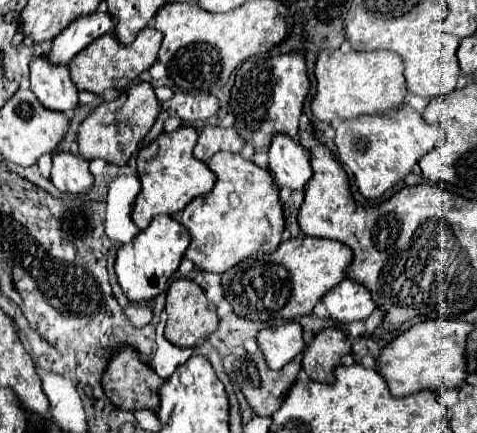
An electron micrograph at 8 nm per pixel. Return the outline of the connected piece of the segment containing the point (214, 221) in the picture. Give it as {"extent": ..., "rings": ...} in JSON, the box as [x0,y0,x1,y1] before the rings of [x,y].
{"extent":[182,153,284,273],"rings":[[[216,153],[208,167],[216,173],[214,189],[192,199],[182,211],[182,225],[192,235],[184,257],[202,271],[224,273],[254,253],[276,251],[284,231],[284,209],[272,173],[238,153]]]}

